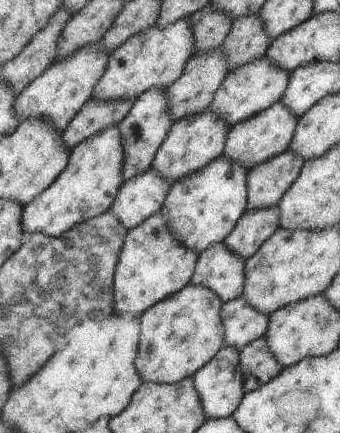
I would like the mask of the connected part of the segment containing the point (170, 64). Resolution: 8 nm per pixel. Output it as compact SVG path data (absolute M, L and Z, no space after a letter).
M181 18L165 27L149 26L117 46L109 56L108 68L98 81L93 98L103 101L136 101L142 93L152 88L166 89L177 81L196 53L195 38L188 20Z

